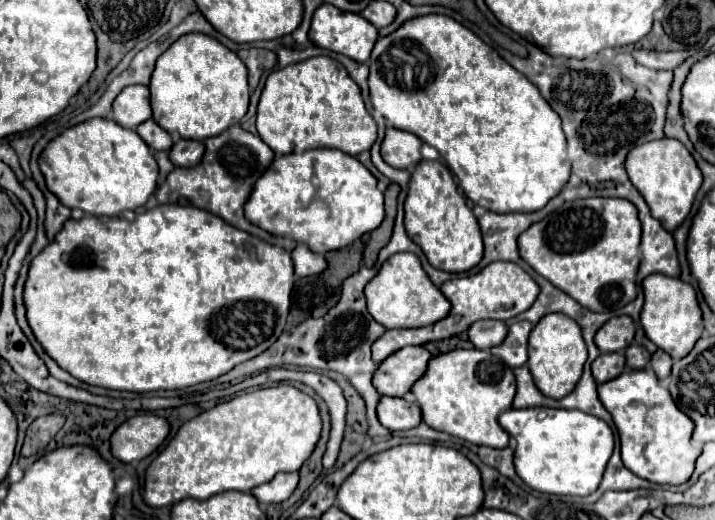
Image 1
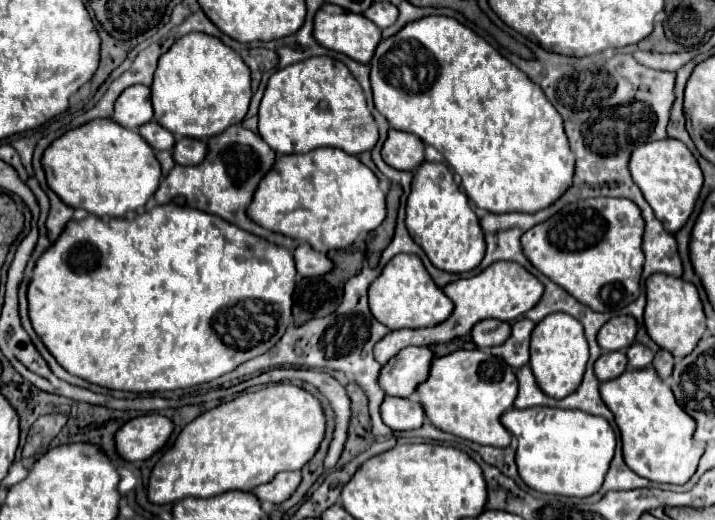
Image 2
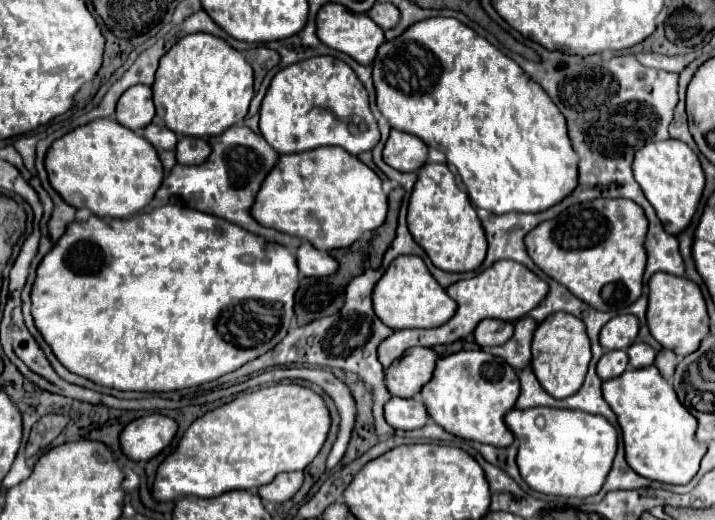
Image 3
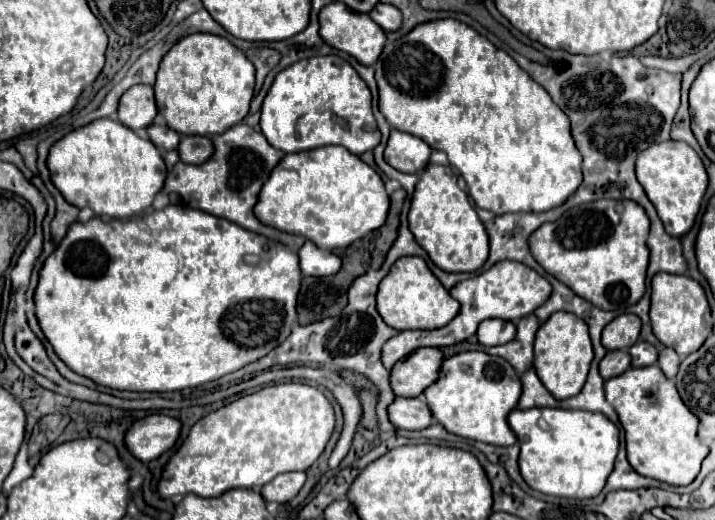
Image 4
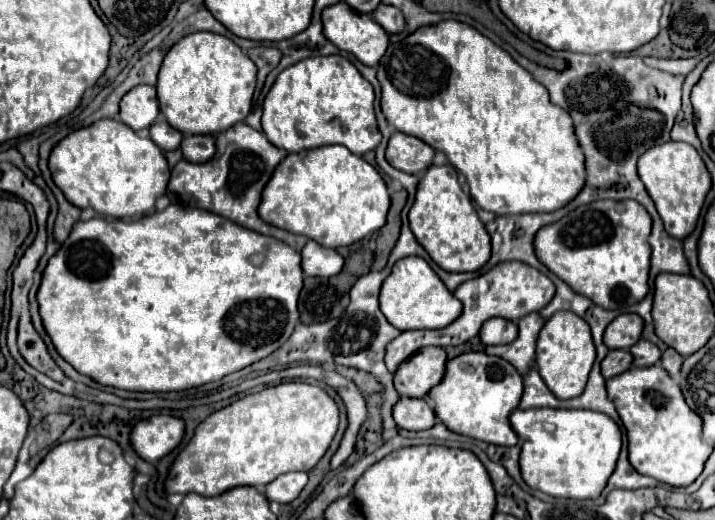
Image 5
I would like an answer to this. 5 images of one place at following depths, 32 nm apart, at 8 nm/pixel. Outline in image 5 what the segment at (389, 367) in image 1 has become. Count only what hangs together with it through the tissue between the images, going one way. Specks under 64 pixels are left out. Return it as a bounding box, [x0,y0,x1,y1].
[394,348,446,398]

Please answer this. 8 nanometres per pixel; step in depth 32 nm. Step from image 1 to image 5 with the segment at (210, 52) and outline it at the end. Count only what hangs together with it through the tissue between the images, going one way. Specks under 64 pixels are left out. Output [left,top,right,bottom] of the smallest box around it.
[158,32,256,134]

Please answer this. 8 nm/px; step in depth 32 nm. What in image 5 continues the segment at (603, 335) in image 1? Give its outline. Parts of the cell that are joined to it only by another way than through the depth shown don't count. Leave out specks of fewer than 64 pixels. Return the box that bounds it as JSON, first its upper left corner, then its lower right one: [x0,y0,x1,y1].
[604,314,642,350]

